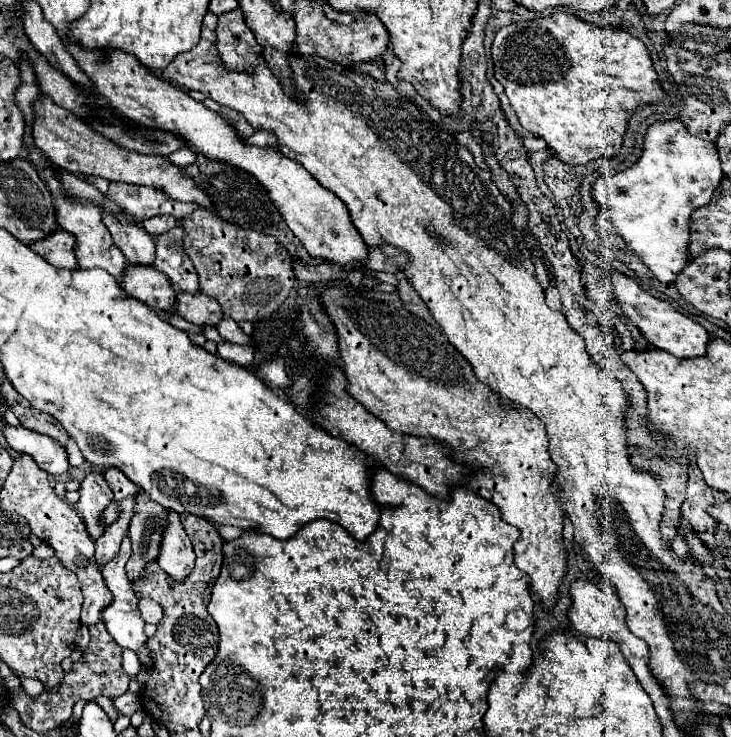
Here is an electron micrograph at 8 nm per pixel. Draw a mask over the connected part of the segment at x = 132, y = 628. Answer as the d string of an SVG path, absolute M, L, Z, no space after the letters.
M125 537L125 541L121 543L121 551L107 563L107 565L103 565L101 567L101 573L103 573L103 579L105 579L105 585L107 585L107 589L111 591L111 595L113 595L113 601L109 603L109 607L105 607L103 609L103 623L105 623L105 627L107 627L107 631L109 631L109 635L121 645L121 647L125 647L125 649L133 649L135 653L137 653L137 657L139 657L139 661L145 665L145 667L151 667L153 665L153 661L149 659L149 651L147 651L147 647L145 647L145 641L147 641L147 637L145 637L145 633L143 633L143 619L139 617L139 611L137 611L137 595L133 593L133 585L131 585L131 581L129 581L129 577L127 577L127 573L125 573L125 563L127 563L127 559L131 557L131 541L129 541L129 537Z

